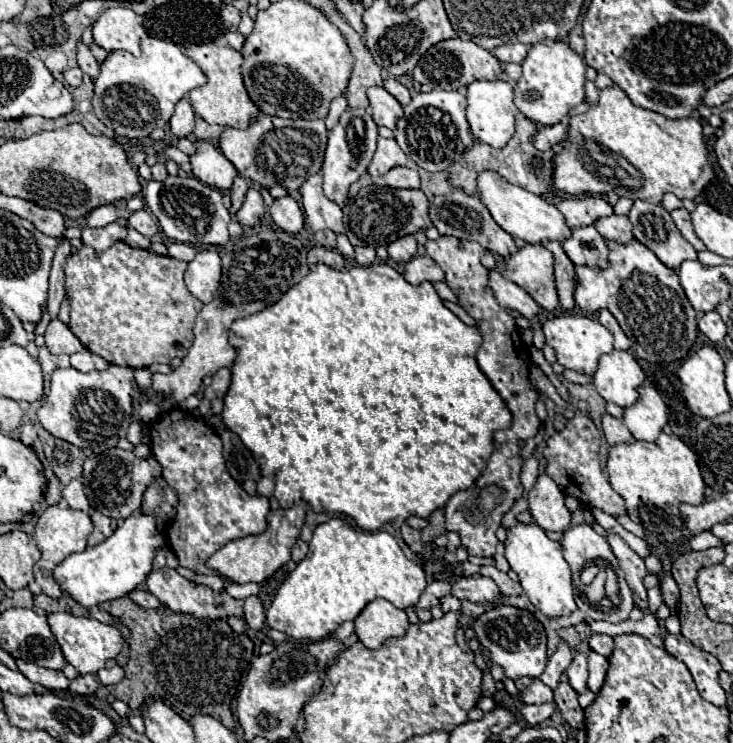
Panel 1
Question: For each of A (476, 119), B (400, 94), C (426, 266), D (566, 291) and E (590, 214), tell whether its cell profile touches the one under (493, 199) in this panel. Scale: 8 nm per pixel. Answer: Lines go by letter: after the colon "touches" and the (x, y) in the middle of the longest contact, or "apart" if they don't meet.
A: apart
B: apart
C: apart
D: touches (551, 240)
E: touches (562, 215)

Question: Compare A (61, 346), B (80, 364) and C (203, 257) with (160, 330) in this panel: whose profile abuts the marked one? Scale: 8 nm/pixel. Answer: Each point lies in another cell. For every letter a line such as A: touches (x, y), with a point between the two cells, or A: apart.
A: touches (75, 336)
B: touches (98, 355)
C: touches (188, 289)

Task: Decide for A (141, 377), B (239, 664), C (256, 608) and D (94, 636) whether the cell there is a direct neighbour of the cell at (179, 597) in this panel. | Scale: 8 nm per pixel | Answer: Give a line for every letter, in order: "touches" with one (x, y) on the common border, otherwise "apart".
A: apart
B: touches (191, 614)
C: touches (242, 608)
D: apart

